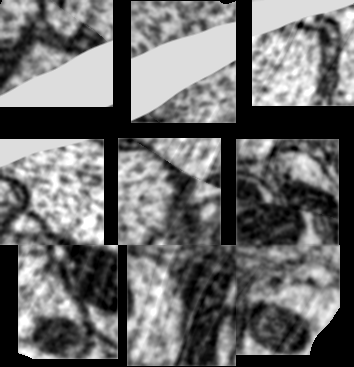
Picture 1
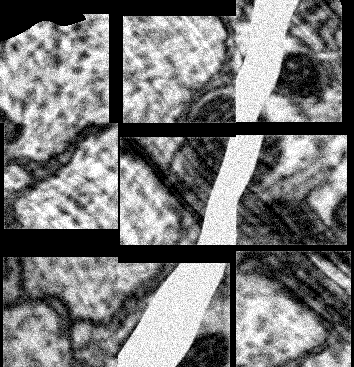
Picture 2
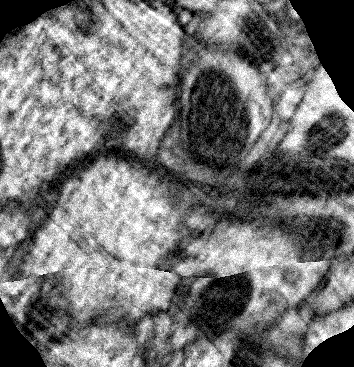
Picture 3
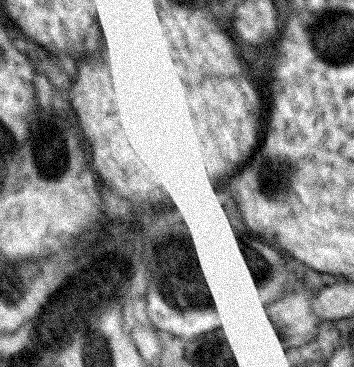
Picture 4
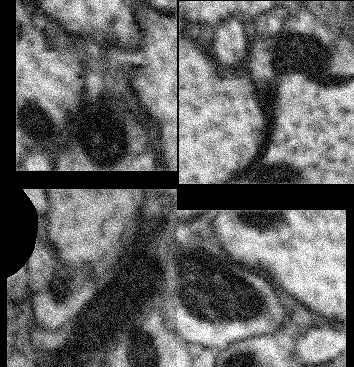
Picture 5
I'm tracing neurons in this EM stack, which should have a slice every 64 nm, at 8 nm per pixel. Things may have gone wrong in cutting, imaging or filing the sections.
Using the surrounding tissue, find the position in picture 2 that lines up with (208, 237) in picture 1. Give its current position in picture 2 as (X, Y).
(201, 190)

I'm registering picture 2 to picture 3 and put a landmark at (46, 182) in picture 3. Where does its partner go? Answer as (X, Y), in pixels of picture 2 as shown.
(62, 142)

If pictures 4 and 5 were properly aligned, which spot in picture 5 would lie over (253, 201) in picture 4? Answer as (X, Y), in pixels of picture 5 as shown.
(230, 227)

